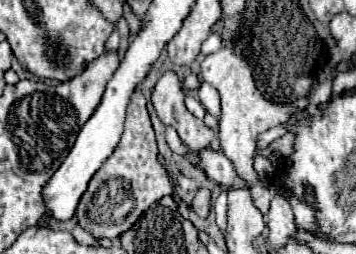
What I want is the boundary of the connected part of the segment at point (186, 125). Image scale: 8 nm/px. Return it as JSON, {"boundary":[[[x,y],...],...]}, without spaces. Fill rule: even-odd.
{"boundary":[[[168,71],[156,83],[152,93],[152,105],[164,125],[170,125],[178,131],[182,141],[198,153],[202,147],[212,145],[214,131],[198,121],[186,107],[184,107],[184,91],[182,81],[176,77],[174,71]]]}

